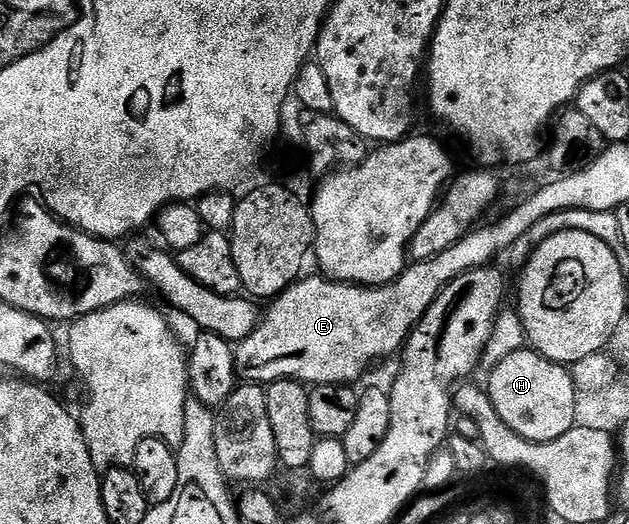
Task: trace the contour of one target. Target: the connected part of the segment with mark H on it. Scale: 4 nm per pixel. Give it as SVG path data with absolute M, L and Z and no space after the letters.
M532 347L520 348L500 366L495 366L493 373L487 377L487 391L499 418L503 418L515 434L532 444L557 440L578 423L579 393L573 384L572 371L564 364L539 355Z

